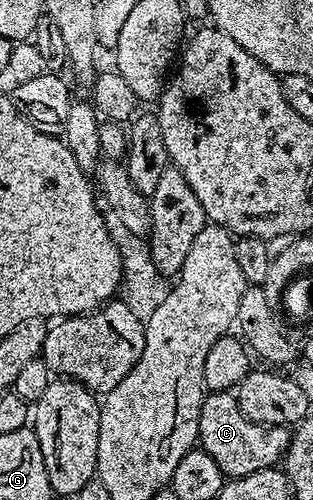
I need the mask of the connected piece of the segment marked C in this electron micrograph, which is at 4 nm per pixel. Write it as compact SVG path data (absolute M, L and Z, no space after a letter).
M210 391L202 398L197 444L208 451L212 459L216 459L216 467L220 467L227 478L243 477L256 471L275 468L285 458L291 436L291 430L287 426L252 423L252 419L248 419L248 415L240 411L237 396L233 392Z

